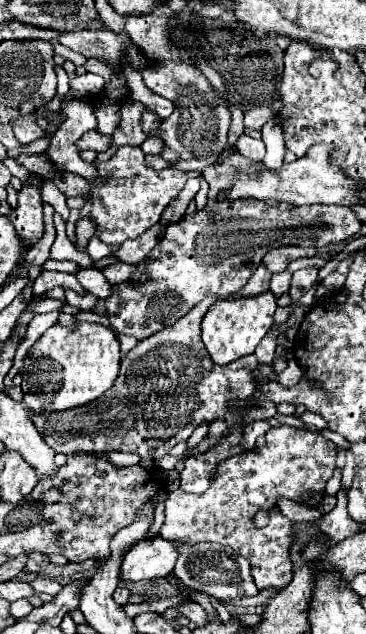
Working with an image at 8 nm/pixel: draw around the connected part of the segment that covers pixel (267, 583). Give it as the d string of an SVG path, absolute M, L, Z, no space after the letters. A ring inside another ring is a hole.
M289 425L269 429L265 439L267 443L263 447L255 447L221 461L209 489L203 495L191 495L181 489L171 491L165 501L165 523L161 527L161 537L189 545L201 541L229 545L251 563L251 575L259 589L283 589L293 577L289 549L297 531L293 529L291 519L275 511L277 499L285 497L315 507L323 499L325 483L333 477L337 451L335 445L321 433ZM257 511L269 511L269 523L263 529L253 525Z

